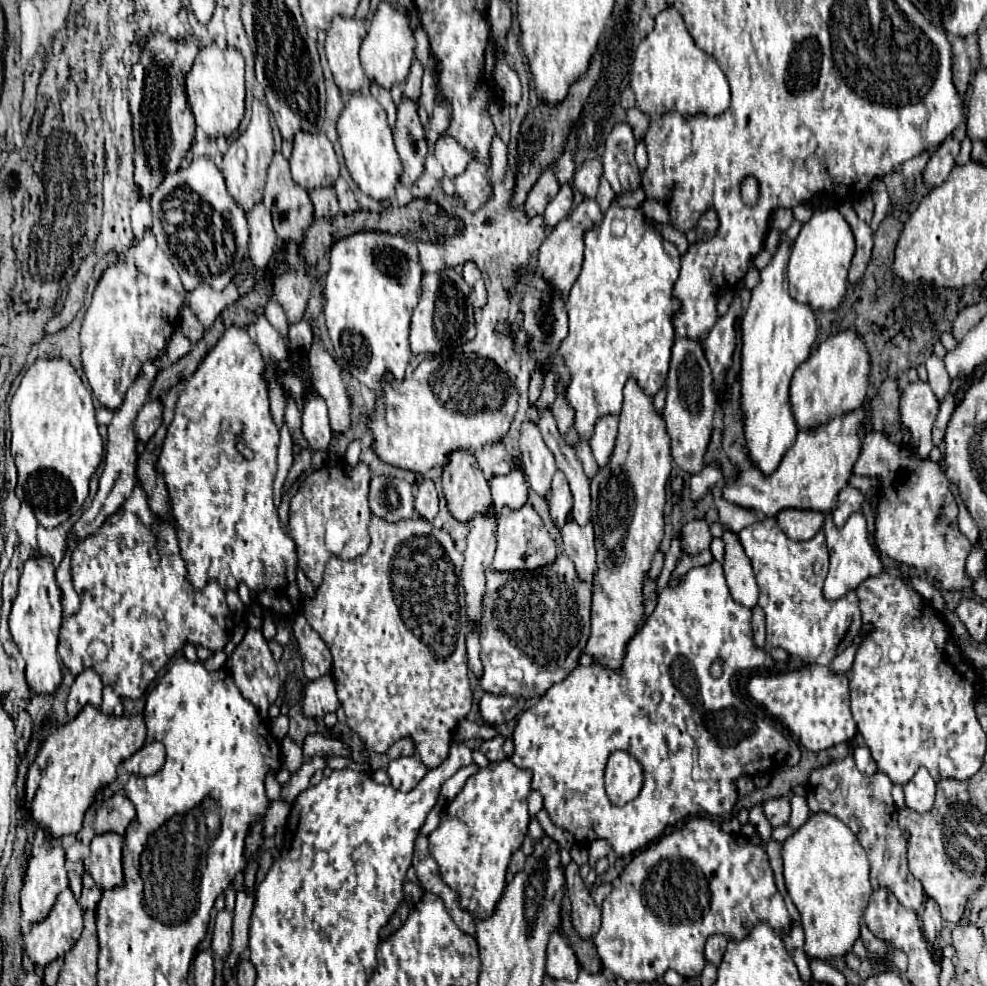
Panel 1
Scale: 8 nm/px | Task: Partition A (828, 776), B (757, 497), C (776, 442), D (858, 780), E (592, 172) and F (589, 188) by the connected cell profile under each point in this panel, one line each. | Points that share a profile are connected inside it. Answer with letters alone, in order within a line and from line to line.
A D
B
C
E F

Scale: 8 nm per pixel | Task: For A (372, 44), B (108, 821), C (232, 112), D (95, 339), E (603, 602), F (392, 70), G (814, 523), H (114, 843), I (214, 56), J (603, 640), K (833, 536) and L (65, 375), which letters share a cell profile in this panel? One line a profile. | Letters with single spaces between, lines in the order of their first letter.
A F
B
C I
D
E J
G
H
K
L

